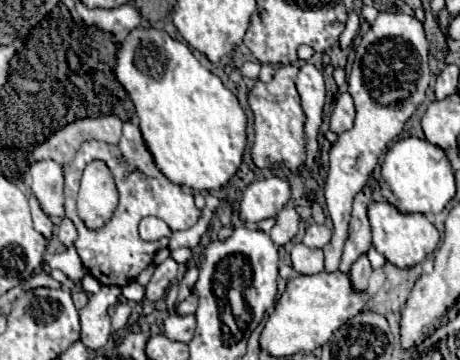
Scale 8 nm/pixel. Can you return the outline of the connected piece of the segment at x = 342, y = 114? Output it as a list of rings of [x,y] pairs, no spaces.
[[[342,93],[340,99],[336,101],[336,109],[334,109],[332,119],[330,119],[330,129],[334,133],[350,131],[354,125],[354,119],[356,119],[356,111],[354,111],[352,97],[350,97],[350,93]]]

